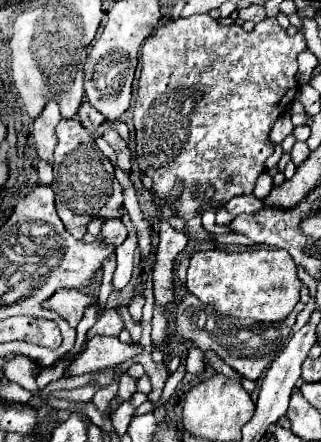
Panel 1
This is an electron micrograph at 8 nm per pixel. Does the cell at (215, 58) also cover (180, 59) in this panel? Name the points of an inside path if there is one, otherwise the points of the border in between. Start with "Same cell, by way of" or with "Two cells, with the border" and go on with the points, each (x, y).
Same cell, by way of (196, 57), (186, 68)

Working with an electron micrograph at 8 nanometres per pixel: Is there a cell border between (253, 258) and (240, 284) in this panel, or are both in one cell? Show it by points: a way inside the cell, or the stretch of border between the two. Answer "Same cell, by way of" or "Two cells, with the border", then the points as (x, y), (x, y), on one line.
Same cell, by way of (243, 270)

